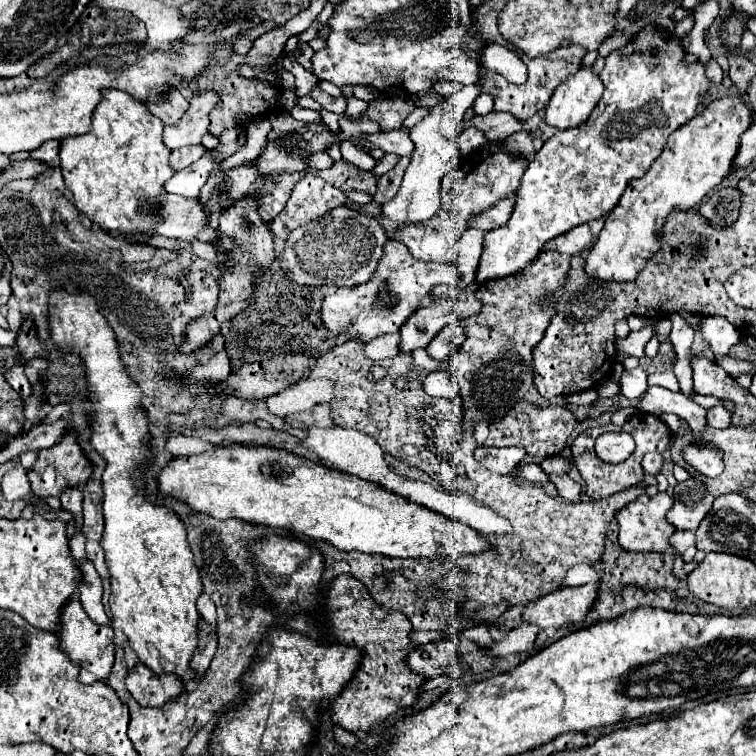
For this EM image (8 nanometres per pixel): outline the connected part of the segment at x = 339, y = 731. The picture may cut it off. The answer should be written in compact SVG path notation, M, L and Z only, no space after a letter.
M335 726L335 728L333 728L333 736L335 736L337 744L341 744L341 746L353 746L353 744L357 742L357 736L355 736L353 732L347 732L347 730L341 728L341 726Z

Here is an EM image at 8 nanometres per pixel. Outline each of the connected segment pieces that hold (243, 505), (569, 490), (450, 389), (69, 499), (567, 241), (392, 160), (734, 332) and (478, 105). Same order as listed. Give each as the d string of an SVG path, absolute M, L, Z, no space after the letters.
M221 446L217 450L209 450L195 456L179 456L173 458L159 474L159 490L161 494L171 494L187 502L193 510L211 514L213 518L239 518L251 524L263 524L267 528L283 528L299 536L307 536L311 540L323 540L333 544L339 550L359 550L365 554L385 554L397 558L443 558L443 556L461 556L471 552L483 552L487 542L463 522L455 518L445 518L443 514L425 510L425 506L417 506L415 502L405 502L405 498L397 498L397 494L389 494L389 490L381 486L373 486L373 482L365 482L361 478L353 478L351 474L341 474L333 468L315 464L309 458L297 456L289 450L277 448L245 448L245 446Z
M549 474L551 482L557 486L559 490L559 496L565 498L565 500L573 500L573 502L579 502L579 494L581 494L581 486L571 480L567 474Z
M433 370L427 374L427 378L423 380L423 388L427 394L431 396L439 396L439 398L449 398L453 402L459 402L459 388L457 384L449 378L449 374L445 370Z
M69 488L61 494L61 504L63 510L73 514L75 520L75 530L81 532L83 530L83 514L81 514L81 502L83 502L83 492L79 488Z
M577 226L577 230L569 230L569 234L561 234L561 236L553 238L553 242L547 242L545 250L557 250L563 254L577 256L583 250L587 250L591 242L593 242L591 228L589 226Z
M385 154L385 156L383 156L379 162L377 162L377 166L371 170L371 174L379 178L379 176L383 176L385 172L393 170L397 162L399 162L399 156L397 156L397 154Z
M707 316L701 320L701 324L703 324L703 336L705 336L705 340L709 340L709 344L717 356L725 356L725 352L721 348L729 348L731 344L741 340L739 330L731 322L727 322L727 318Z
M479 94L473 102L473 112L477 116L483 116L483 114L489 114L493 110L493 96L491 94Z

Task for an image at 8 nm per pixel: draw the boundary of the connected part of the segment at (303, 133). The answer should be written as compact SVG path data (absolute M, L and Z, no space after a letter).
M277 112L269 116L271 122L271 132L267 136L267 144L261 150L261 154L257 156L257 160L253 160L253 166L257 168L259 174L283 174L285 170L297 170L303 172L307 168L309 156L313 152L323 152L327 150L331 144L339 142L339 134L331 130L325 122L299 122L295 118L291 118L287 112Z

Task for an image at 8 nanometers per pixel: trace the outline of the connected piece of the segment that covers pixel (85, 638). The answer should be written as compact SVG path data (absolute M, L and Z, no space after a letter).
M69 598L67 604L61 608L59 616L59 630L55 632L59 638L59 648L69 654L69 658L79 664L79 682L93 684L97 680L105 680L109 676L109 670L113 668L115 660L115 644L113 644L113 628L111 626L99 626L95 624L87 612L83 610L81 602L77 598Z

